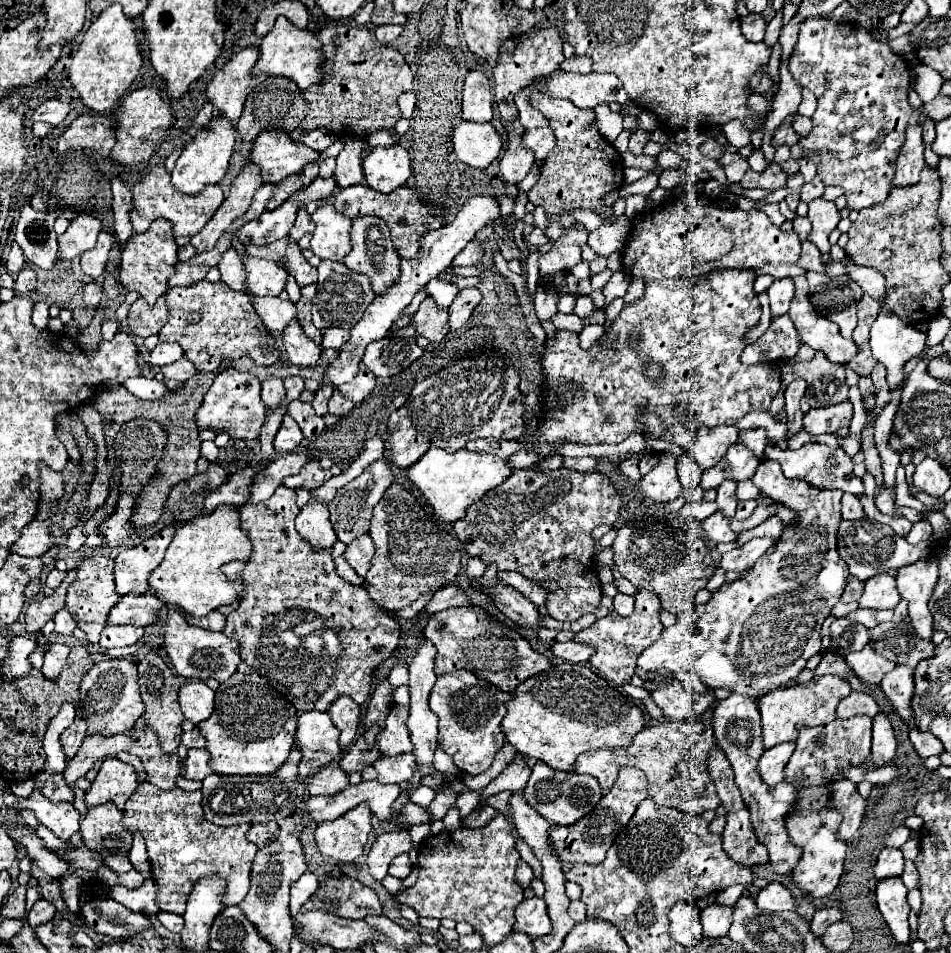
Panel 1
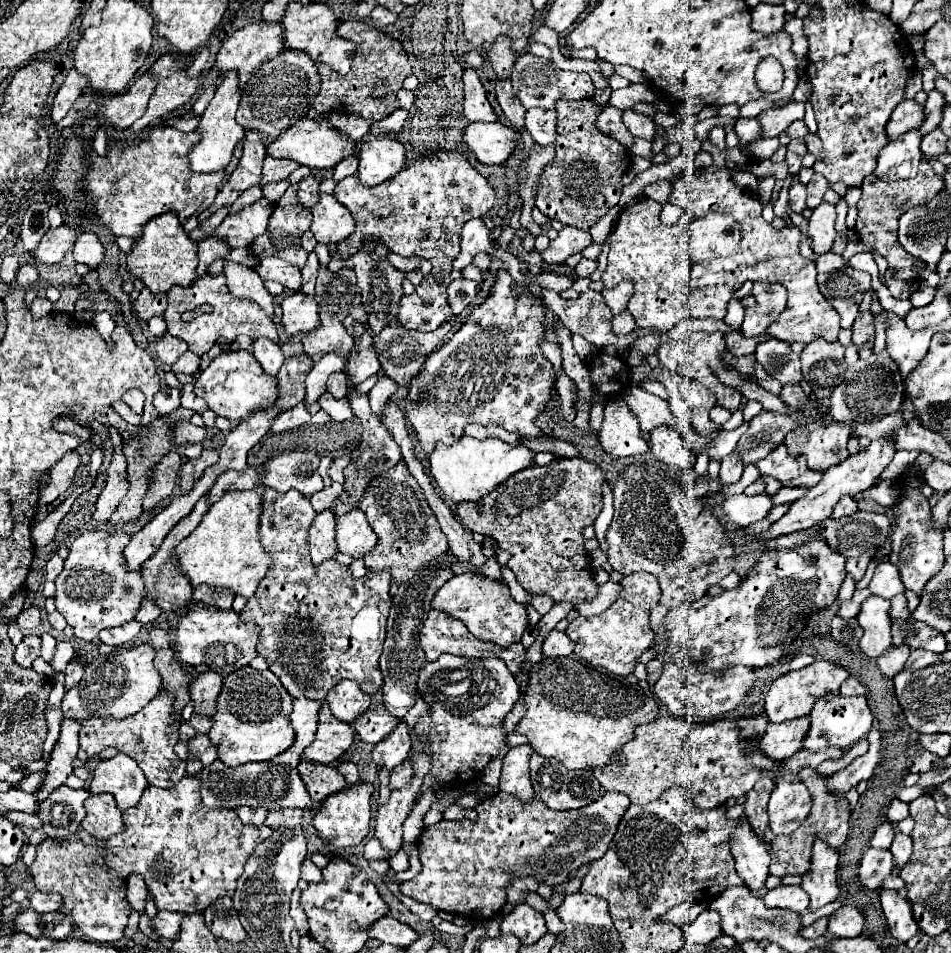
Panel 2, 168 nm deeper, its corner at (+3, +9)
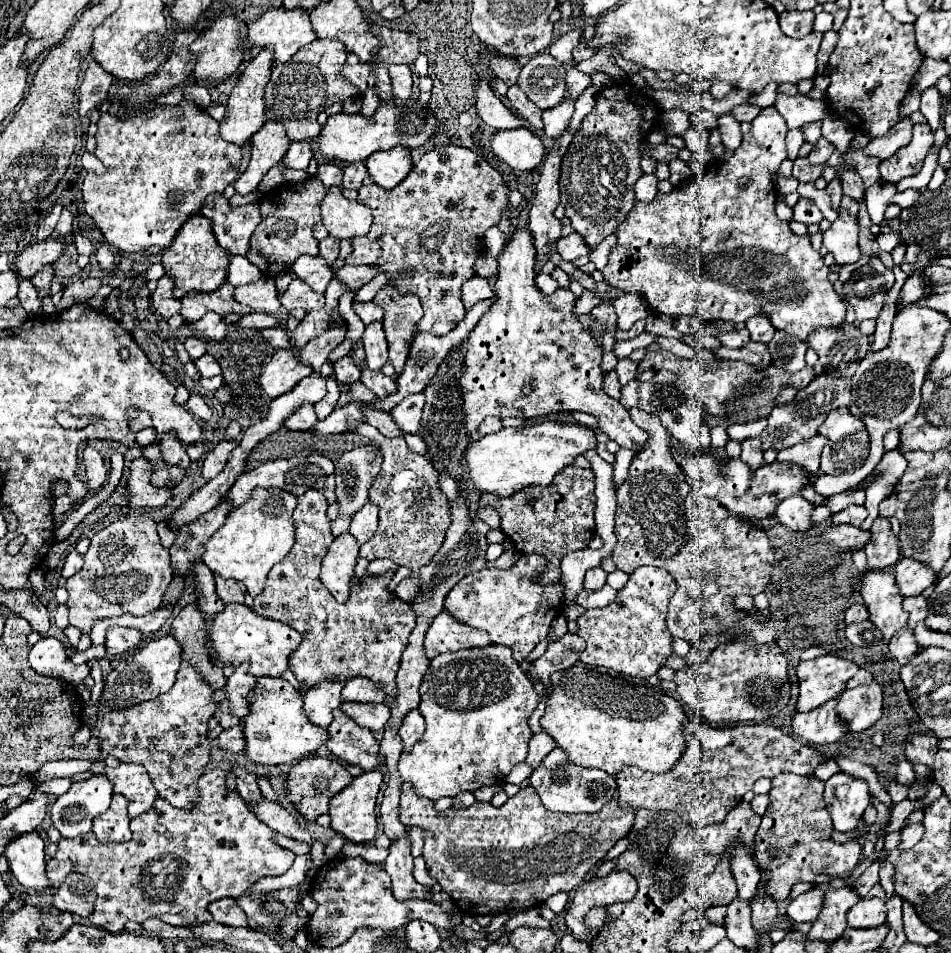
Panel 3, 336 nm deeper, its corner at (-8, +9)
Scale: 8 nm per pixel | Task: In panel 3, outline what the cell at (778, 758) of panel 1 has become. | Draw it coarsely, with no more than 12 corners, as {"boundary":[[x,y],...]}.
{"boundary":[[836,698],[792,720],[794,734],[812,744],[844,738]]}

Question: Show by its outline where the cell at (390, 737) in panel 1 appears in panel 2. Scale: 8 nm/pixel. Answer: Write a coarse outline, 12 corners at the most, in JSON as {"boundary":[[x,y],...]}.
{"boundary":[[385,706],[355,718],[363,742],[377,744],[399,726]]}

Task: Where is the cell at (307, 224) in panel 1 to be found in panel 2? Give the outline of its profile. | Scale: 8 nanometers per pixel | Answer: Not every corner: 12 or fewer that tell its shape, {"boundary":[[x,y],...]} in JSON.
{"boundary":[[309,176],[299,182],[297,196],[307,210],[317,204],[321,180]]}

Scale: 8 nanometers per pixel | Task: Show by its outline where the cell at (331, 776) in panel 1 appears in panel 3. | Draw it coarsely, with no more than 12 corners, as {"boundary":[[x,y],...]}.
{"boundary":[[310,754],[286,774],[286,798],[316,822],[352,782],[332,758]]}

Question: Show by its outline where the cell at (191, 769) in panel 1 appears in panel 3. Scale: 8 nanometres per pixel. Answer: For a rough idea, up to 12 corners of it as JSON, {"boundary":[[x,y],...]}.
{"boundary":[[244,726],[224,730],[218,746],[230,752],[244,750]]}

